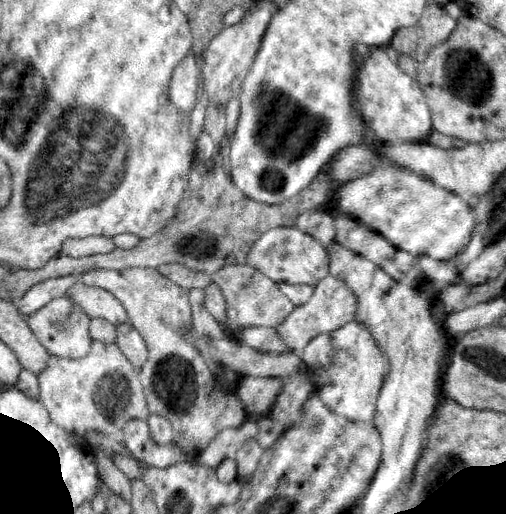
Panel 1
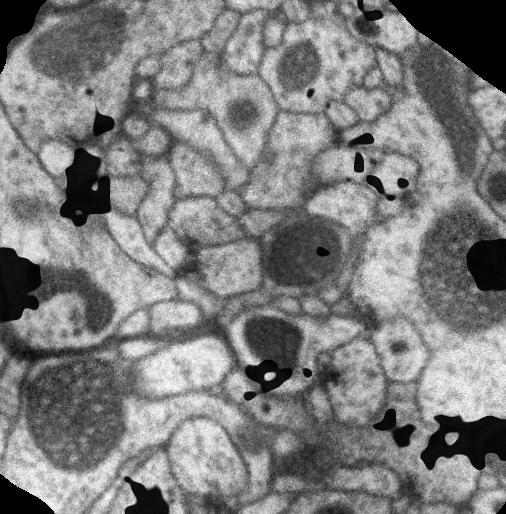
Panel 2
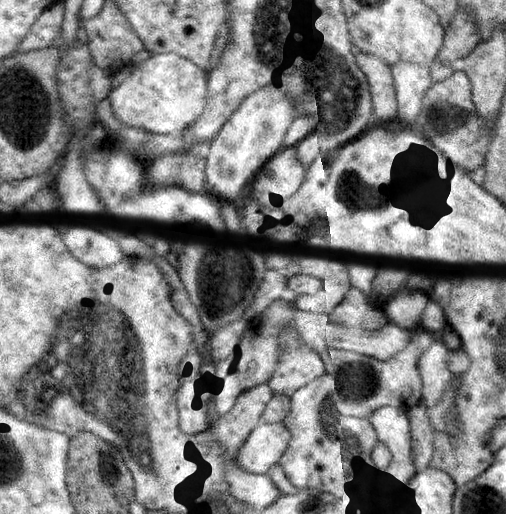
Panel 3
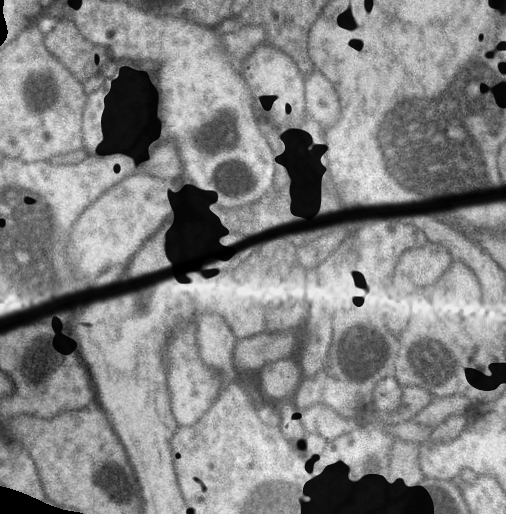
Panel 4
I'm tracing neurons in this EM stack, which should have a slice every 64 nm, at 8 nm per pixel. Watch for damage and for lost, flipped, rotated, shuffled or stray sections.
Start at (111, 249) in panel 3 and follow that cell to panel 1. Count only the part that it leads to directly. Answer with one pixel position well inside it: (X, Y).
(182, 91)

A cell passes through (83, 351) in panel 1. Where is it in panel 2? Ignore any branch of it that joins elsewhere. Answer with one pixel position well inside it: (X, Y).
(368, 104)

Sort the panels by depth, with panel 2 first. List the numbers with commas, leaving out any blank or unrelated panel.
2, 3, 4, 1

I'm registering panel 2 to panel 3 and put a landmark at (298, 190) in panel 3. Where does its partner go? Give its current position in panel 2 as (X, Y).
(157, 304)

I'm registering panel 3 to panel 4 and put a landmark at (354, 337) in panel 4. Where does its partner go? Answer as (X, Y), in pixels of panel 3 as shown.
(342, 370)

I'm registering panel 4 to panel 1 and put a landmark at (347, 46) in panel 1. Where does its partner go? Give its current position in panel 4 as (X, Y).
(156, 64)

